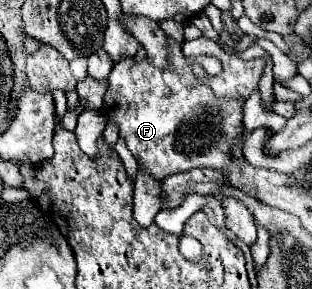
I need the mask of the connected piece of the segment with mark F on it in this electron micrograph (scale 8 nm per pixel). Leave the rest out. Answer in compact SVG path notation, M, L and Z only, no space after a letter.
M170 36L166 42L168 68L156 68L134 58L114 64L108 76L104 110L118 122L120 136L136 160L158 180L192 168L228 168L230 152L242 144L244 100L216 96L210 86L192 74L196 56L184 56L182 46Z

